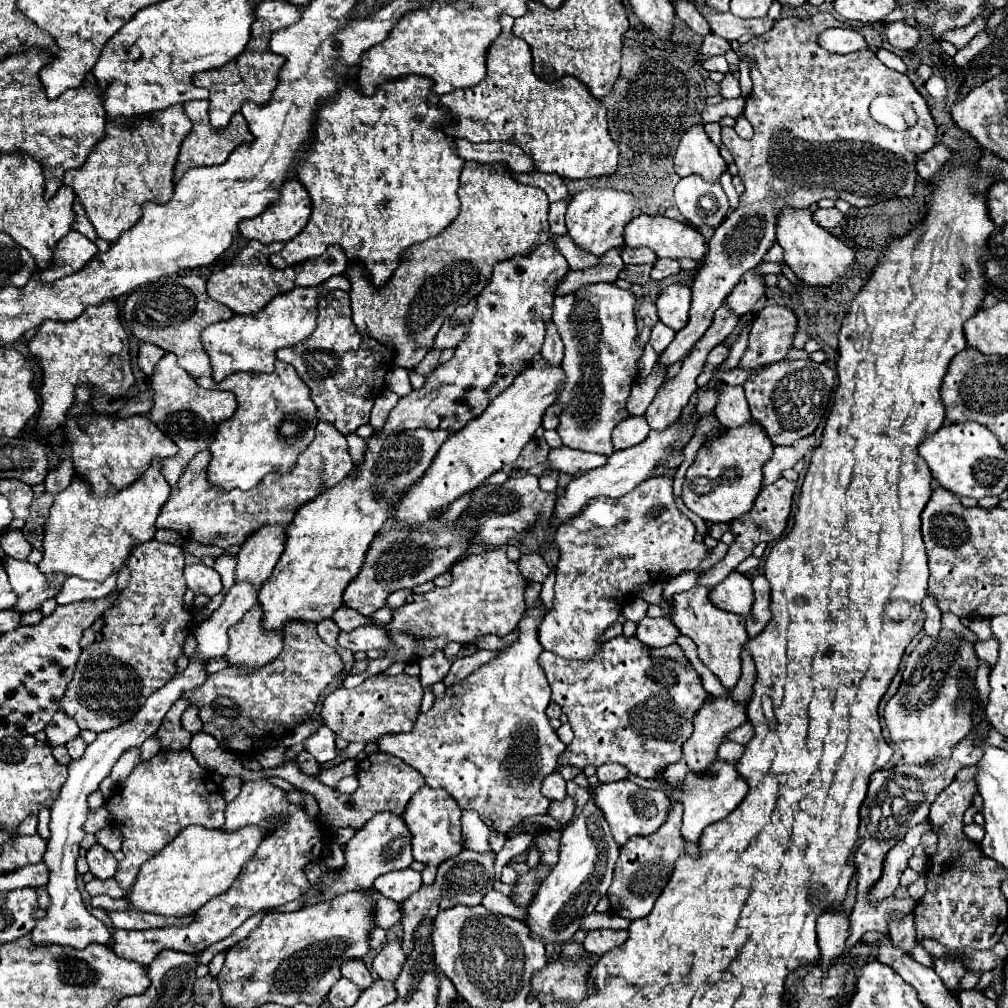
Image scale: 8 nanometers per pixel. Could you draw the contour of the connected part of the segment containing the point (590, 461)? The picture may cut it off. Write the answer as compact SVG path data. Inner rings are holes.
M567 446L561 448L553 448L547 456L547 460L543 464L537 464L529 470L529 474L533 476L543 476L547 470L555 470L559 474L579 474L579 472L587 472L593 470L597 466L603 466L607 462L607 458L599 456L599 454L585 454L581 450L573 450Z

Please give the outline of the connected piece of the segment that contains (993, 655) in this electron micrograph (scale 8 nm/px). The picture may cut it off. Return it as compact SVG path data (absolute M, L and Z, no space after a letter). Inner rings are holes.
M993 636L993 638L989 638L989 640L977 642L977 644L975 644L975 654L977 654L981 660L989 662L989 666L993 666L995 660L997 660L997 650L999 650L997 646L999 646L999 644L995 642L995 636Z

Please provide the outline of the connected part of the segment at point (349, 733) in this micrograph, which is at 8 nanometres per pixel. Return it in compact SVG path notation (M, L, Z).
M385 672L369 676L353 690L337 688L323 702L323 722L335 732L337 738L347 742L371 742L389 732L411 732L421 712L423 686L419 676L399 674L389 676Z

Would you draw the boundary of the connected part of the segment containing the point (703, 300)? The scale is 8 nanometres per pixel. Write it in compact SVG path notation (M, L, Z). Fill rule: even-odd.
M827 12L815 14L807 19L781 18L775 22L773 30L751 38L747 44L743 44L737 50L737 54L745 52L755 58L755 66L751 70L753 90L747 96L747 104L743 110L745 118L753 124L755 134L751 140L743 140L737 136L733 128L725 126L721 130L721 136L723 136L725 148L735 158L735 164L739 168L739 178L745 184L745 192L741 194L739 208L731 212L721 222L719 228L715 228L715 234L709 240L709 246L707 246L709 250L703 258L703 266L699 266L691 284L693 298L691 298L689 322L683 330L677 332L675 340L659 356L661 366L671 366L673 362L683 360L691 352L693 344L711 326L713 314L717 312L719 304L723 304L723 298L739 284L745 272L749 272L759 262L763 262L767 250L775 242L775 214L779 214L783 206L809 208L821 198L831 198L831 200L843 198L851 206L863 208L863 206L871 206L875 202L889 200L895 196L913 196L915 180L917 180L915 156L935 146L935 136L937 136L937 128L929 114L929 108L923 96L915 90L915 86L905 74L895 72L877 60L877 54L873 48L879 48L883 42L883 36L879 30L875 30L873 26L859 26L857 30L861 30L861 34L865 36L867 48L851 52L851 54L833 54L819 46L819 34L835 26L847 28L849 24L837 20L835 16ZM877 96L899 96L905 102L909 102L911 108L919 116L917 124L911 130L893 132L887 126L875 122L869 114L869 106Z

